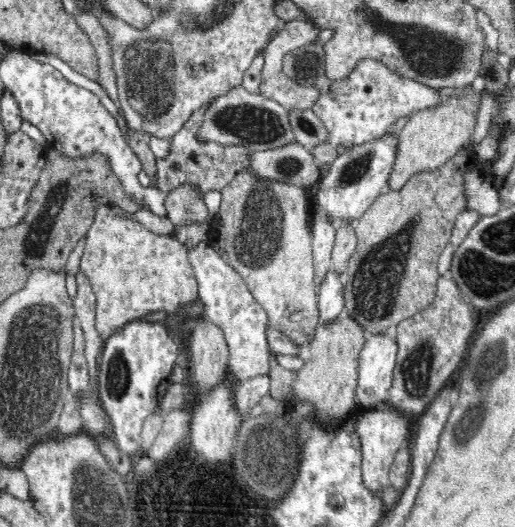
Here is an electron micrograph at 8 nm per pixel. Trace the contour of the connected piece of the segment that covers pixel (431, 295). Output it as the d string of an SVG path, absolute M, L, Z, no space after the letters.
M468 144L460 148L446 165L439 167L435 172L422 172L411 177L411 180L400 191L388 189L388 193L381 194L374 203L365 211L361 219L355 224L357 244L355 251L349 259L347 273L342 275L344 287L345 314L354 317L365 335L371 333L385 333L399 325L399 321L413 317L415 313L423 312L430 307L437 293L439 271L437 261L443 253L445 245L450 243L450 236L454 228L455 219L461 211L465 210L465 188L463 181L469 171L480 171L484 175L492 176L493 161L477 158L473 145Z

